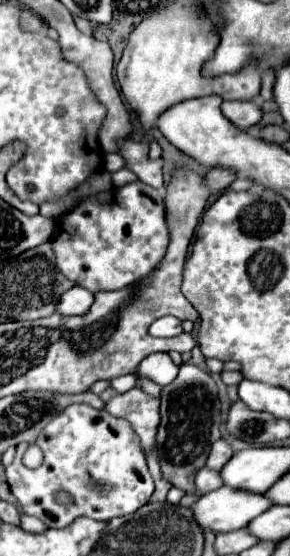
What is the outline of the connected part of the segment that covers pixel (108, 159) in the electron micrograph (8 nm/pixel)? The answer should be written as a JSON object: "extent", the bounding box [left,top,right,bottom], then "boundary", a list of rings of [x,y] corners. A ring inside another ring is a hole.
{"extent":[104,153,124,173],"boundary":[[[108,153],[104,155],[104,167],[106,171],[114,173],[114,171],[120,171],[124,167],[124,159],[118,155],[118,153]]]}

